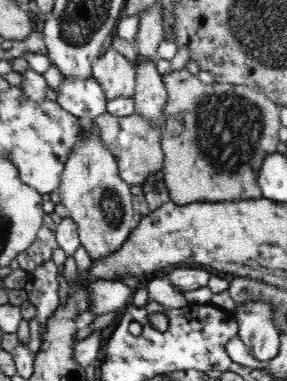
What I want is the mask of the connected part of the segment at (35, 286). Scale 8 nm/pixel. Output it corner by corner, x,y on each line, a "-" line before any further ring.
52,259
40,264
23,287
29,302
37,308
37,318
45,321
50,319
58,308
58,283
56,281
58,265

